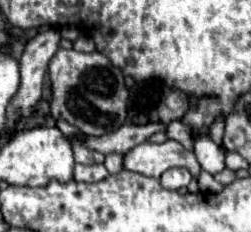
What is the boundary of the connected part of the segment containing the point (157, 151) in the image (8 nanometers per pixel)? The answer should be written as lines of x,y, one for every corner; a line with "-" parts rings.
168,140
164,144
142,142
124,154
124,170
138,172
144,176
160,178
172,166
186,166
194,176
200,174
200,164
194,152
184,150
178,142

